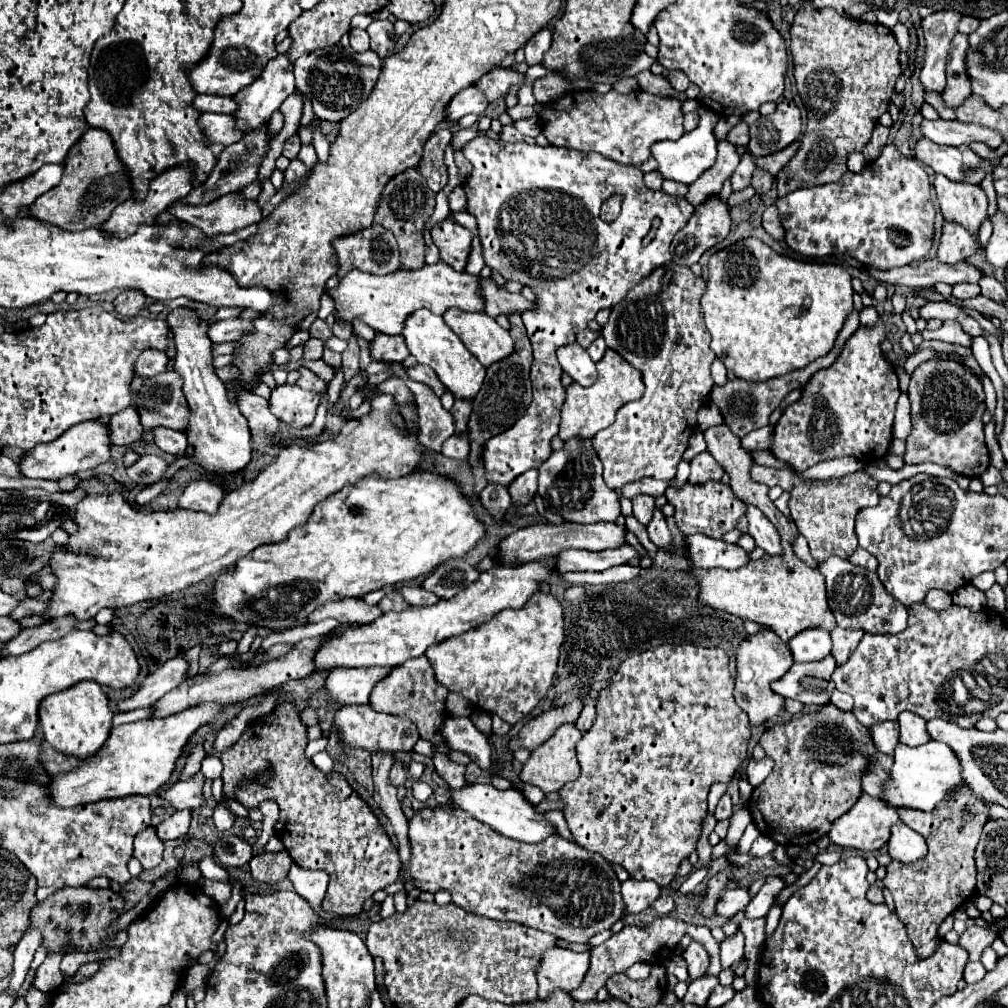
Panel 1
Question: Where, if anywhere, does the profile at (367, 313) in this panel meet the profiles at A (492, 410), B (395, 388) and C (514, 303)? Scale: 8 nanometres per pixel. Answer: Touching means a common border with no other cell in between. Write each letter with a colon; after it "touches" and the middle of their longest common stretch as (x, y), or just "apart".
A: apart
B: apart
C: touches (480, 294)

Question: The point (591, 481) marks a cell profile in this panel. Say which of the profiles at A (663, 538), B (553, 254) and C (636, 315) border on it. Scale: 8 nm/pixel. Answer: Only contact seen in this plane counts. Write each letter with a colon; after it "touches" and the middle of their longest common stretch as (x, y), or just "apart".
A: apart
B: touches (545, 460)
C: touches (602, 467)

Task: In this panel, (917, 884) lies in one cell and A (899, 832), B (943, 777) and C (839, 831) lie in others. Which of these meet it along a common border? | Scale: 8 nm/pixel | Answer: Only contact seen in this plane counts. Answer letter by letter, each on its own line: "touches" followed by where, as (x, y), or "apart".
A: touches (925, 842)
B: touches (937, 805)
C: touches (900, 816)

